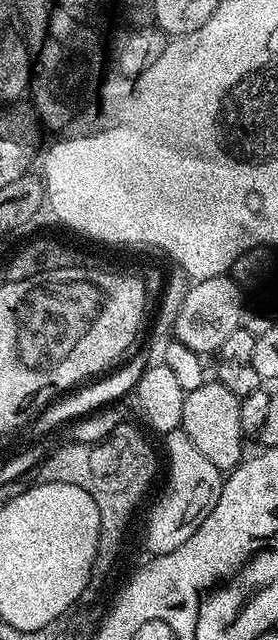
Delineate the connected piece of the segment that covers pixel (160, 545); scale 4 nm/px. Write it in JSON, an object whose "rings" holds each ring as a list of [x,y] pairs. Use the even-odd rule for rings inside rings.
{"rings":[[[181,429],[172,430],[171,433],[164,435],[163,442],[165,442],[165,454],[169,457],[169,483],[166,484],[161,499],[154,504],[153,511],[149,514],[149,523],[145,526],[145,542],[149,545],[148,553],[153,556],[175,552],[175,548],[179,548],[183,540],[190,538],[201,527],[203,520],[207,520],[211,508],[215,508],[219,500],[223,481],[222,471],[217,470],[215,464],[211,464],[211,460],[207,460],[207,456],[203,456],[203,452],[195,448],[195,444],[191,444],[191,440]]]}

